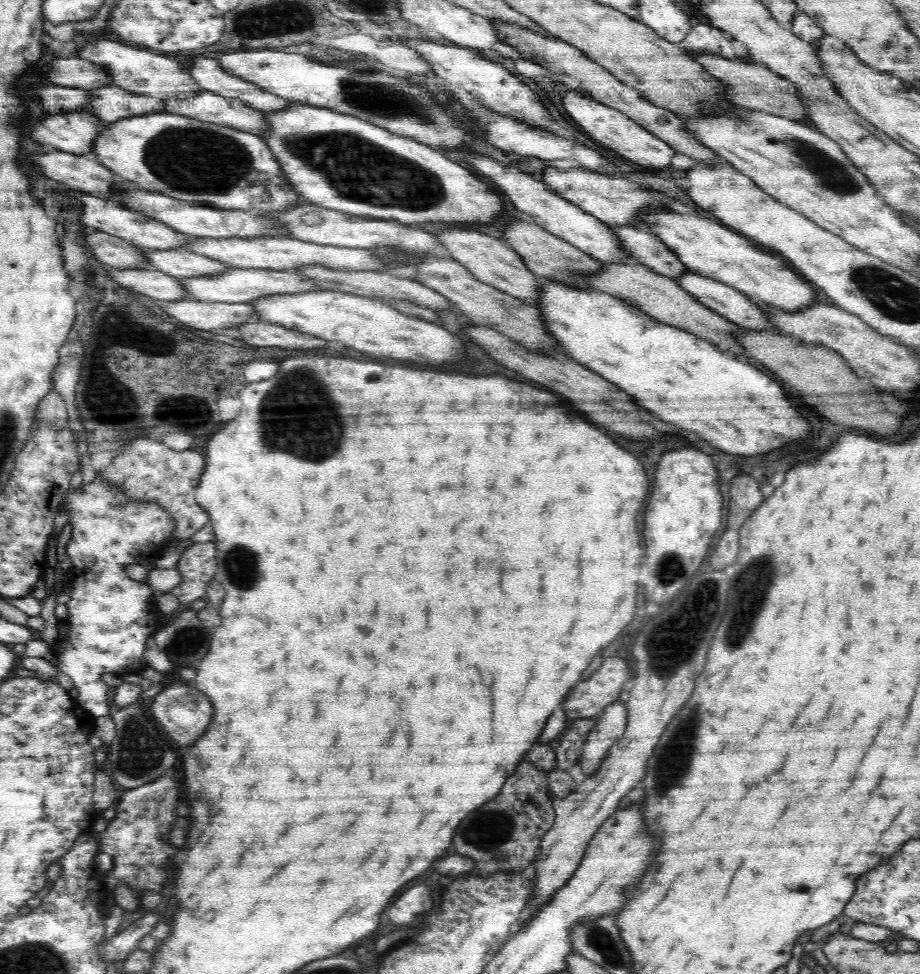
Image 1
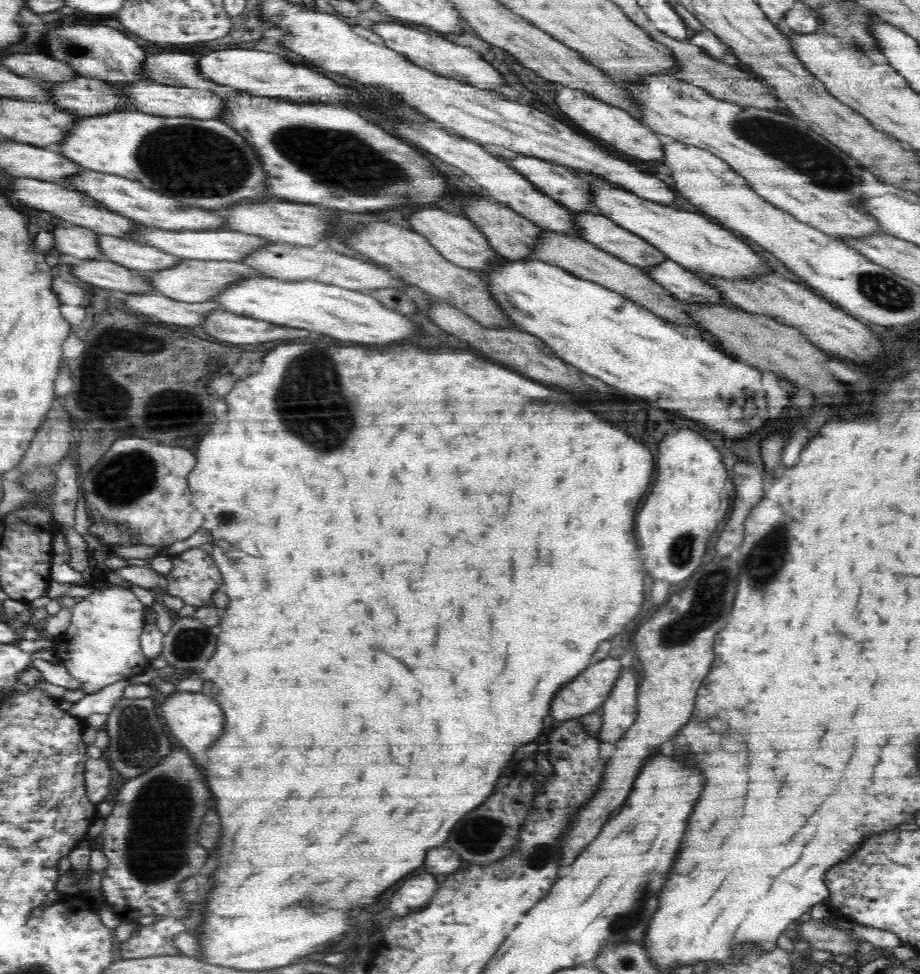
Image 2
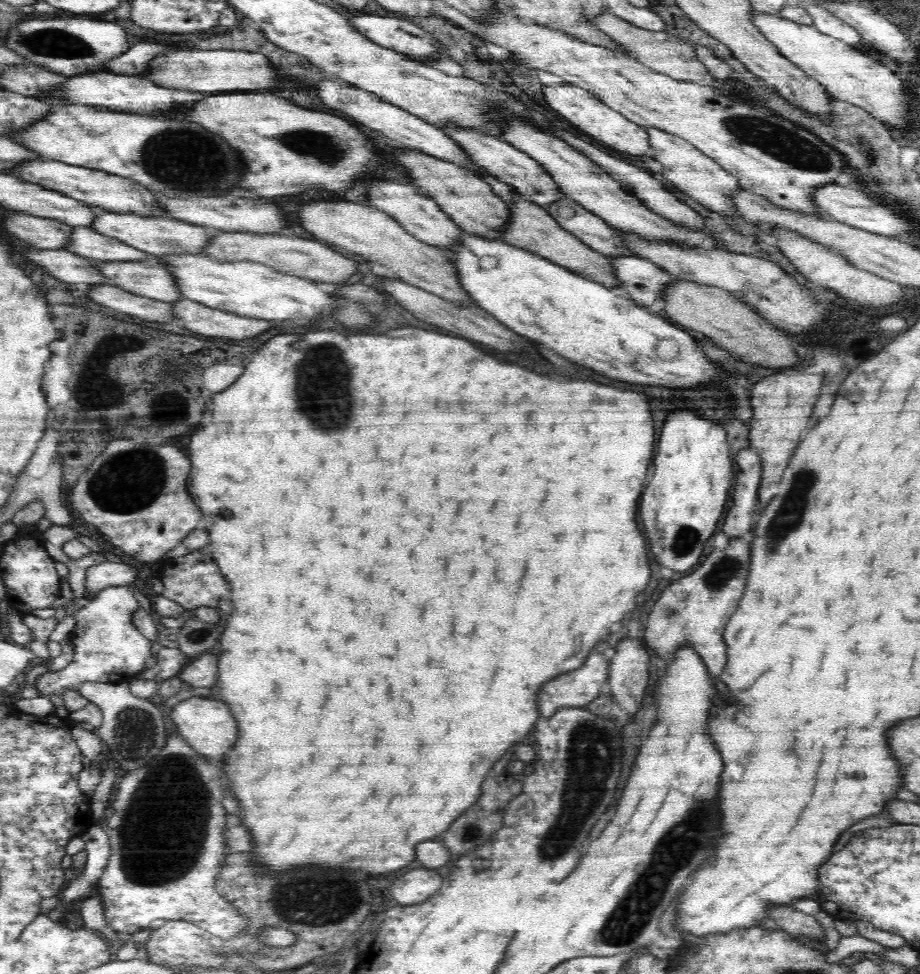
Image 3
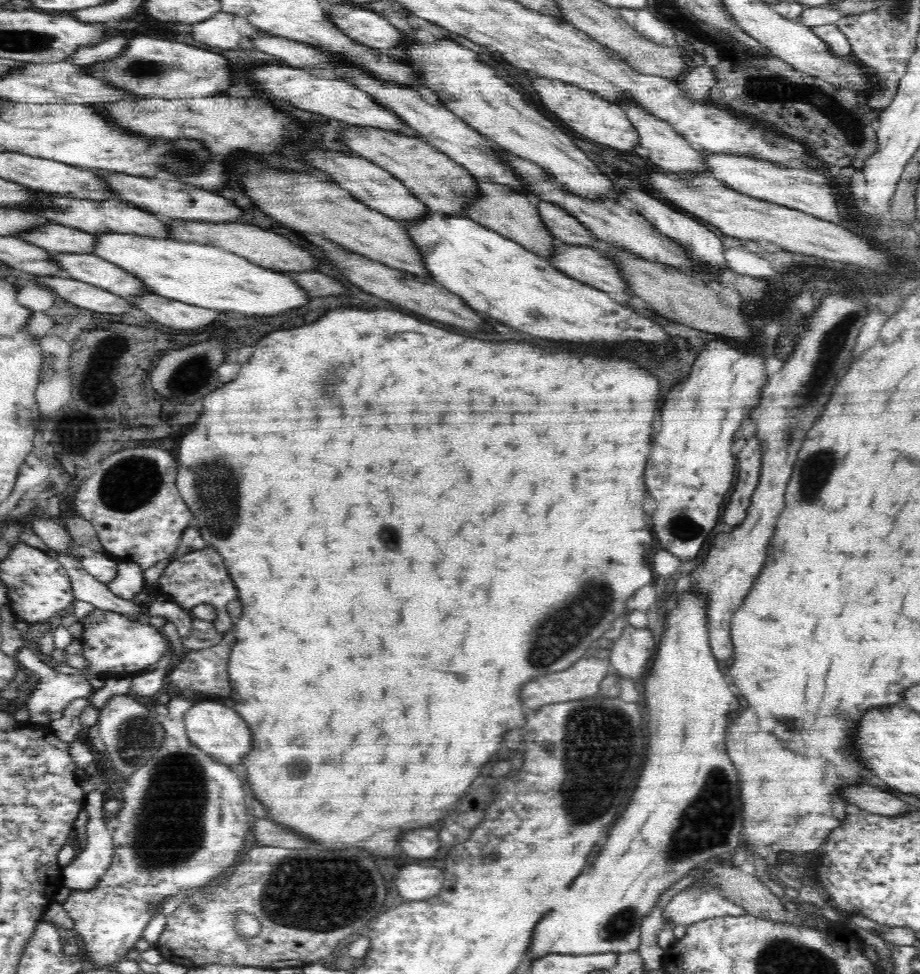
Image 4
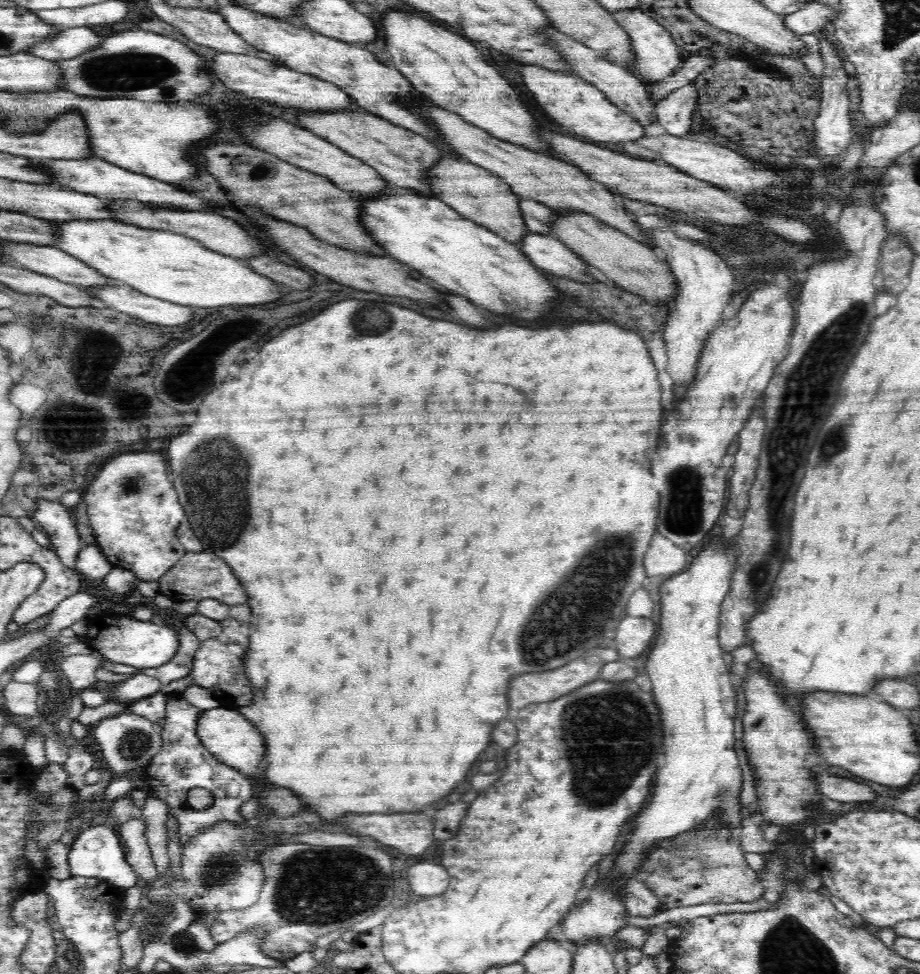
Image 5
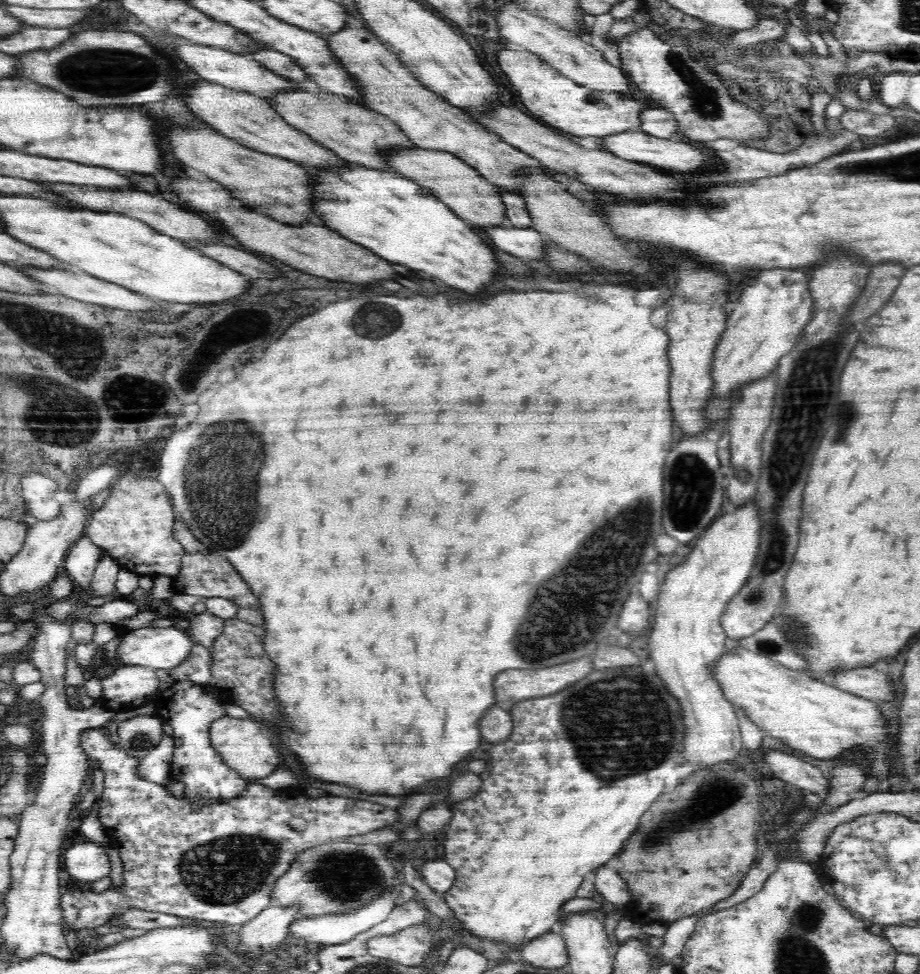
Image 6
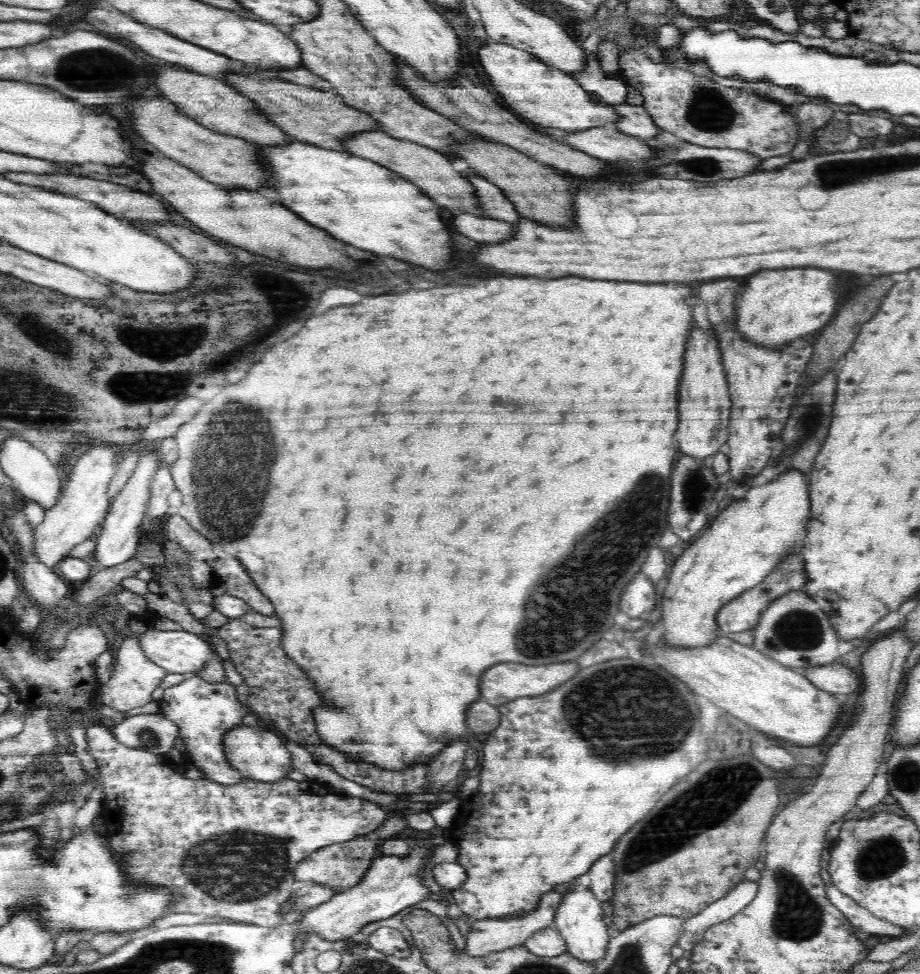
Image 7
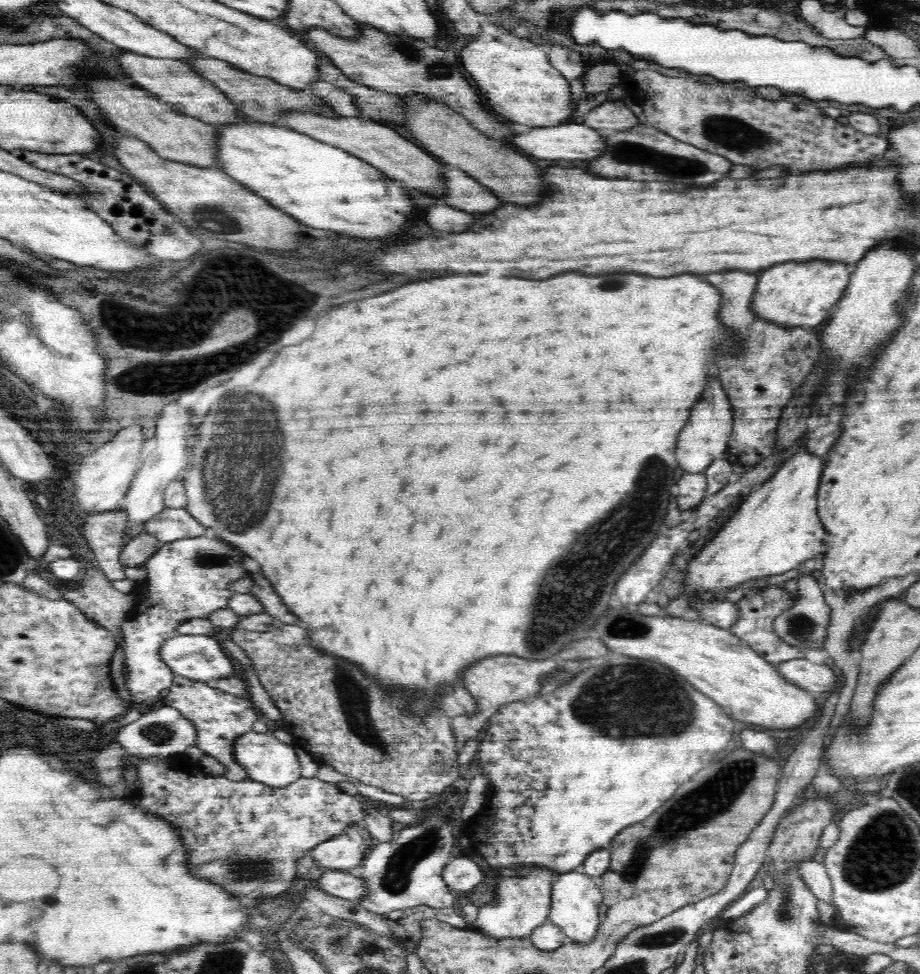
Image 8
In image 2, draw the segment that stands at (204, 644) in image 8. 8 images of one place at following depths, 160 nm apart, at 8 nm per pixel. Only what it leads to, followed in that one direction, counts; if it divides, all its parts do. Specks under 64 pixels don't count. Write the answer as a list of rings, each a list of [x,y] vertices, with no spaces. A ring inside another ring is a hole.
[[[109,584],[105,589],[96,589],[82,602],[78,602],[71,609],[72,624],[68,630],[62,633],[52,650],[58,658],[58,664],[68,669],[68,672],[82,683],[84,693],[92,694],[102,690],[110,683],[133,677],[135,674],[142,674],[147,671],[151,662],[140,648],[141,634],[146,624],[144,618],[144,607],[142,602],[136,598],[130,589]]]

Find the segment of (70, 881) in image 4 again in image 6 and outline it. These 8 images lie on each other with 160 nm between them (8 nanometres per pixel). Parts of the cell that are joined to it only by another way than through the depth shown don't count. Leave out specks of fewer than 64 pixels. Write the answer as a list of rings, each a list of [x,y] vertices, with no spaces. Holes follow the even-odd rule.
[[[89,839],[71,846],[63,857],[72,884],[80,887],[110,874],[108,854],[104,847]]]

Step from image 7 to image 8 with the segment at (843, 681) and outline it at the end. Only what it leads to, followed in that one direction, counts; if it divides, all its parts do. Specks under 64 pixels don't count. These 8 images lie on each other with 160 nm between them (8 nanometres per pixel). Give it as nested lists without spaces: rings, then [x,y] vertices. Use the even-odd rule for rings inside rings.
[[[806,657],[780,663],[777,671],[786,680],[797,684],[816,697],[822,692],[834,690],[836,686],[836,676],[828,665],[812,663]]]

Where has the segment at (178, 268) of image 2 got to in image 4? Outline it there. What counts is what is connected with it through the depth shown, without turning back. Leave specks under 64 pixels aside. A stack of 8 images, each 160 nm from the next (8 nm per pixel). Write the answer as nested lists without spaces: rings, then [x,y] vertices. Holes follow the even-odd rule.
[[[55,253],[53,262],[58,265],[58,277],[98,286],[124,298],[154,293],[140,279],[92,253]]]

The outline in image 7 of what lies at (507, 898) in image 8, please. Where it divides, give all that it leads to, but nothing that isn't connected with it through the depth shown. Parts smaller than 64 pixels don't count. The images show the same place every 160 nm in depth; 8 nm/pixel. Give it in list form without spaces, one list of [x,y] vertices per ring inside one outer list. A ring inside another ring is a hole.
[[[550,891],[546,893],[546,896],[540,898],[536,908],[530,912],[525,912],[521,915],[471,920],[471,929],[466,936],[467,946],[464,949],[465,952],[469,956],[482,958],[482,956],[488,956],[492,952],[500,952],[506,950],[506,948],[524,945],[526,940],[534,935],[535,932],[550,926],[550,923],[554,920],[556,909],[559,907],[560,897],[563,897],[563,894],[560,895],[555,891]]]

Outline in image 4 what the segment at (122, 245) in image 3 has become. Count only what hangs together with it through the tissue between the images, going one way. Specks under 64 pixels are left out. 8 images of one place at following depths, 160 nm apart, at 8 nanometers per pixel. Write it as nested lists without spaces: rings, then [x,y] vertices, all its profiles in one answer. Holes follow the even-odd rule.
[[[58,223],[33,228],[18,238],[52,253],[76,254],[91,253],[97,241],[94,234]]]

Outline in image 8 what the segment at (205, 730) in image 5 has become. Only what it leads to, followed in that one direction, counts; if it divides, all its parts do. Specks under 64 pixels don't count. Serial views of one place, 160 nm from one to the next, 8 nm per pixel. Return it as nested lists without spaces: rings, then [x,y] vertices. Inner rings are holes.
[[[250,730],[236,739],[234,756],[236,762],[246,769],[248,779],[270,787],[282,788],[302,777],[300,761],[298,761],[295,749],[294,745],[284,744],[274,737],[272,732],[256,733]]]

